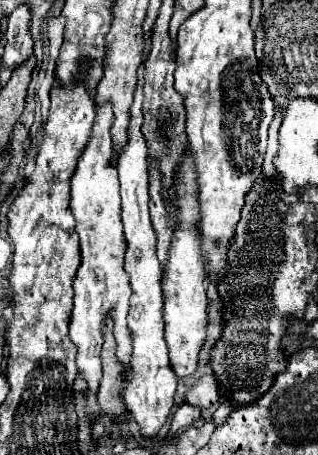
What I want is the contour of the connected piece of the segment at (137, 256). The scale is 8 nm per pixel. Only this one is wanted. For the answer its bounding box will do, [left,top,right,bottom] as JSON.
[116,63,178,437]

